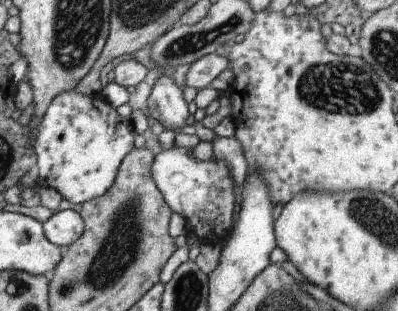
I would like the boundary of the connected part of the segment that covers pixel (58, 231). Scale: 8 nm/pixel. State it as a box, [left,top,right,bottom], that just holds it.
[43,209,84,250]

